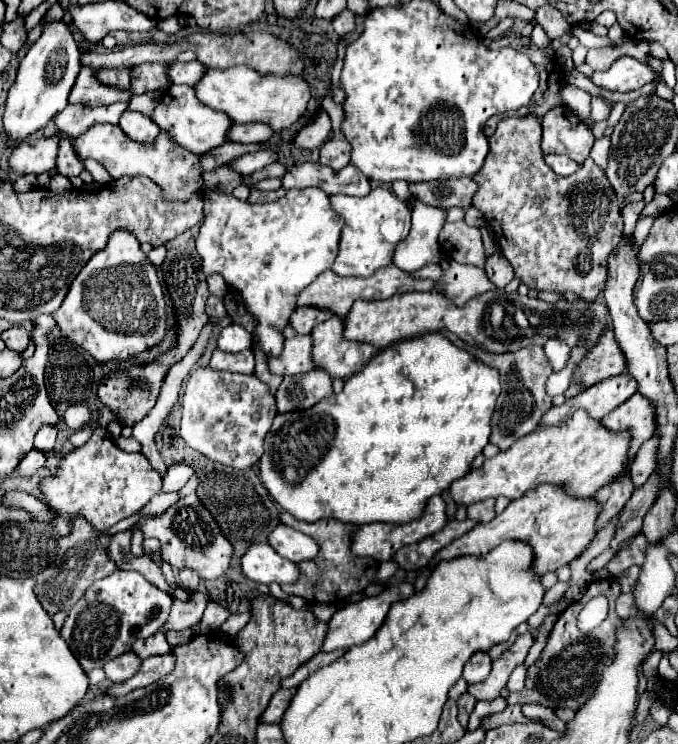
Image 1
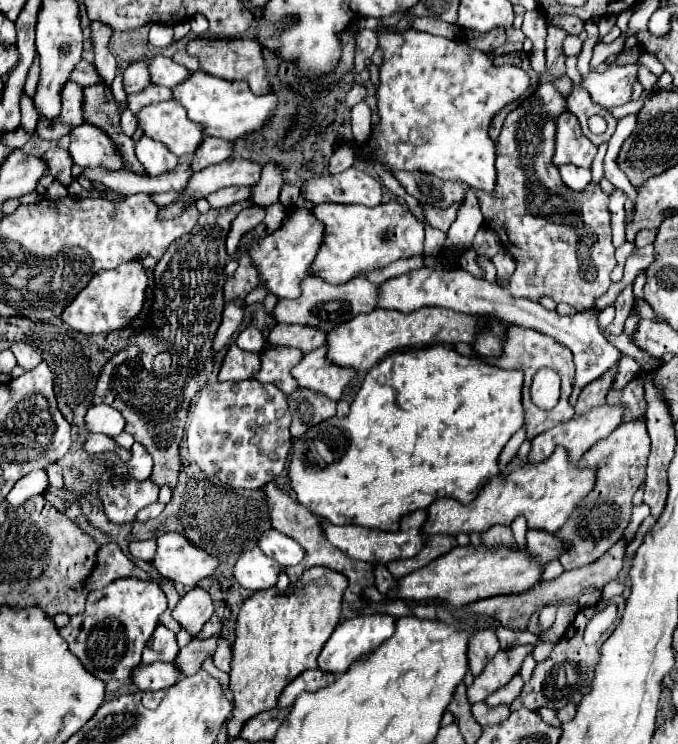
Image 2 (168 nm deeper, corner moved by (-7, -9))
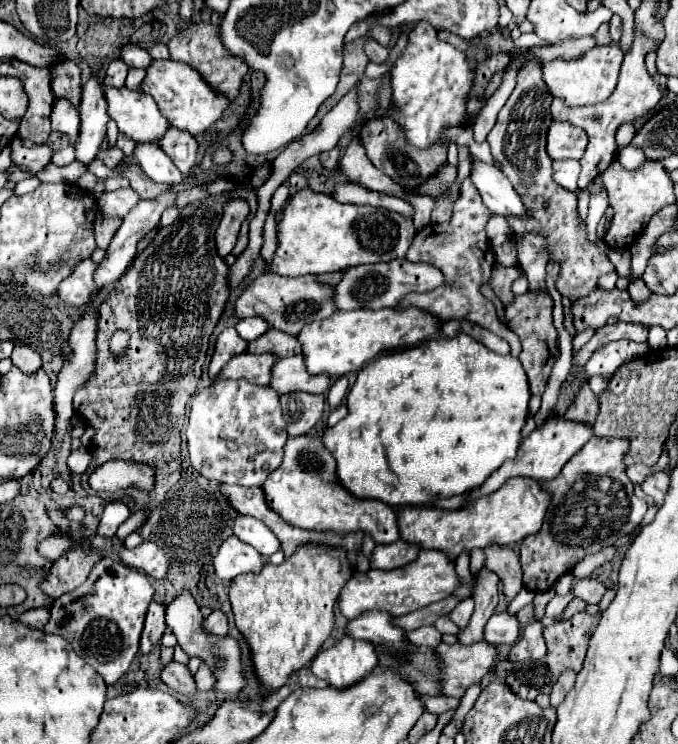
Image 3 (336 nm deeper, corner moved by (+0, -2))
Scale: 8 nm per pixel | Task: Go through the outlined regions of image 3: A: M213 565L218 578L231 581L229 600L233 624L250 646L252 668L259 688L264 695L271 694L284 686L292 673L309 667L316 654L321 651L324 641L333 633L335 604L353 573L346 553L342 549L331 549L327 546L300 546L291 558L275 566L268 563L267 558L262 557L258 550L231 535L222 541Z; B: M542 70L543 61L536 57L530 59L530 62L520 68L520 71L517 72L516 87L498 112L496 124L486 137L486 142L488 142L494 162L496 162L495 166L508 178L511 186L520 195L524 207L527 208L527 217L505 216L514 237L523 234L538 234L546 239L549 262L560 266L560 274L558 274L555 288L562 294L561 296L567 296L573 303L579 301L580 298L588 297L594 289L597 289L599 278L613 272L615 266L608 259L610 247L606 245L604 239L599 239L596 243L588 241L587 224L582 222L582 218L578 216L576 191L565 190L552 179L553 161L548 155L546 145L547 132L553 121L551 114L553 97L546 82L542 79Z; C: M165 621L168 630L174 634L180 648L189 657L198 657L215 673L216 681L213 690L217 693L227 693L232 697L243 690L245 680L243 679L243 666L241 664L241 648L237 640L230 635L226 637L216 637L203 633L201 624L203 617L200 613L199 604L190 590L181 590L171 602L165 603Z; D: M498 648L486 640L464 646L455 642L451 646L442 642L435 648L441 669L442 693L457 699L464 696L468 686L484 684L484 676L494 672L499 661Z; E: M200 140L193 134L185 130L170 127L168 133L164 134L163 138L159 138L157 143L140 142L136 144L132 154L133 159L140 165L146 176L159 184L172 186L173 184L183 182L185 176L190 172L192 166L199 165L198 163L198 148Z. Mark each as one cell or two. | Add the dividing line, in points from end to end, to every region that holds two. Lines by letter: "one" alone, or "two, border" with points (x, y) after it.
A: two, border (266, 562), (257, 573), (242, 573), (231, 581)
B: one
C: one
D: one
E: two, border (157, 143), (171, 160), (184, 177)

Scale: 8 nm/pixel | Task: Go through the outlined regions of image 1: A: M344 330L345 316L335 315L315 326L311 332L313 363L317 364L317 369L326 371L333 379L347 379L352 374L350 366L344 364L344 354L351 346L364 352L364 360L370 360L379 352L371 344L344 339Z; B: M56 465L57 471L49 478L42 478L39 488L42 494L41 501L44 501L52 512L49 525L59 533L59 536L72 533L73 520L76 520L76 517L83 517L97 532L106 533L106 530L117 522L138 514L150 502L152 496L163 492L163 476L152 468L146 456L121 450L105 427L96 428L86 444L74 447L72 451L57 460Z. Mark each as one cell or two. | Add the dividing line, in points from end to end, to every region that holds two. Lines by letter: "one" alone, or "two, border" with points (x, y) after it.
A: one
B: one

